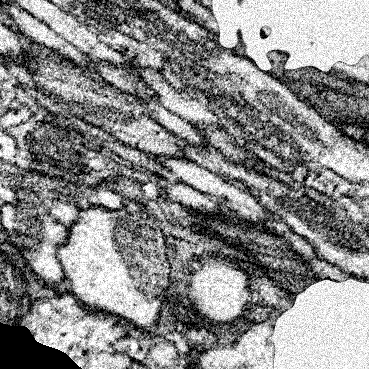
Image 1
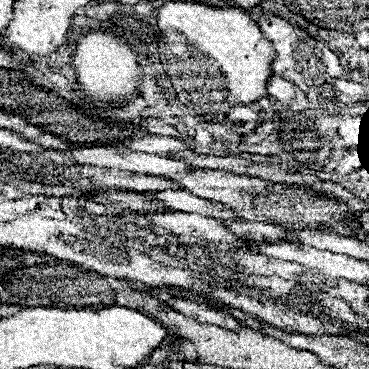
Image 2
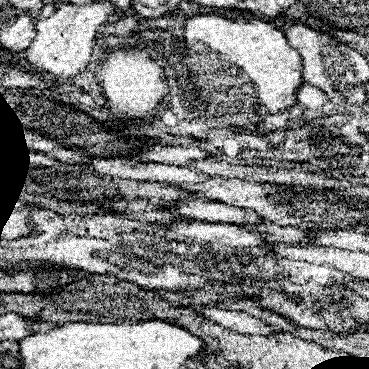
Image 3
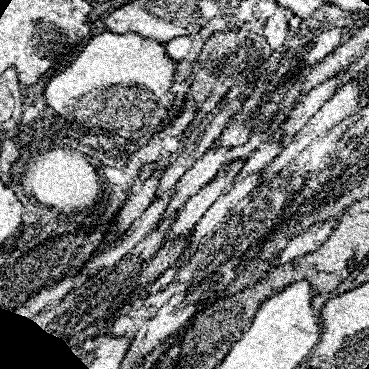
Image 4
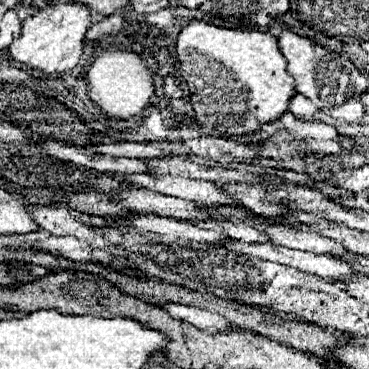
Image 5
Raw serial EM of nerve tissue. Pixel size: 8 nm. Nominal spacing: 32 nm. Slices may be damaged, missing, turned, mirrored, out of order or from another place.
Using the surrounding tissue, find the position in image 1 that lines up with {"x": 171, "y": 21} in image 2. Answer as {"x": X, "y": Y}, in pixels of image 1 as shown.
{"x": 145, "y": 302}

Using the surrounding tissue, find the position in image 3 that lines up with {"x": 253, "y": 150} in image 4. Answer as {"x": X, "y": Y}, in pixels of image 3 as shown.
{"x": 273, "y": 220}

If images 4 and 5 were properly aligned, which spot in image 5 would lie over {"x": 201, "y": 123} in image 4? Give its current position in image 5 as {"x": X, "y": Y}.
{"x": 248, "y": 163}

